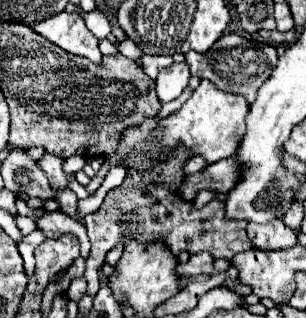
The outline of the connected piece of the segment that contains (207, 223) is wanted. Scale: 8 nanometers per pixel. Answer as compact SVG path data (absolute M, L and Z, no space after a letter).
M176 148L166 164L160 164L154 172L144 174L130 174L126 176L124 184L120 188L114 188L106 194L104 204L94 214L88 214L84 218L84 224L88 228L88 238L92 242L94 254L106 252L118 244L128 240L164 240L172 254L178 256L182 252L196 254L196 252L210 252L214 258L232 258L238 252L244 252L252 248L248 236L246 236L246 222L232 222L224 218L224 204L220 200L208 202L202 210L196 210L192 202L180 200L176 194L176 184L184 180L182 166L190 158L190 152L184 148Z

